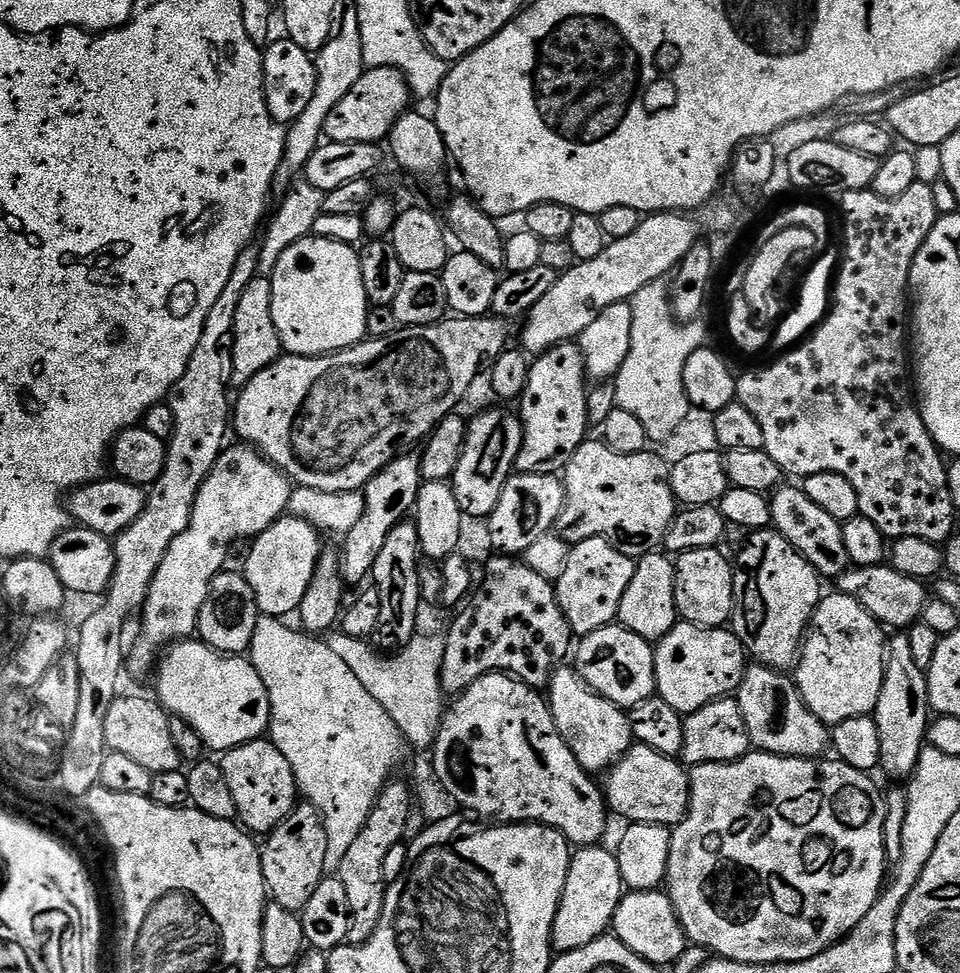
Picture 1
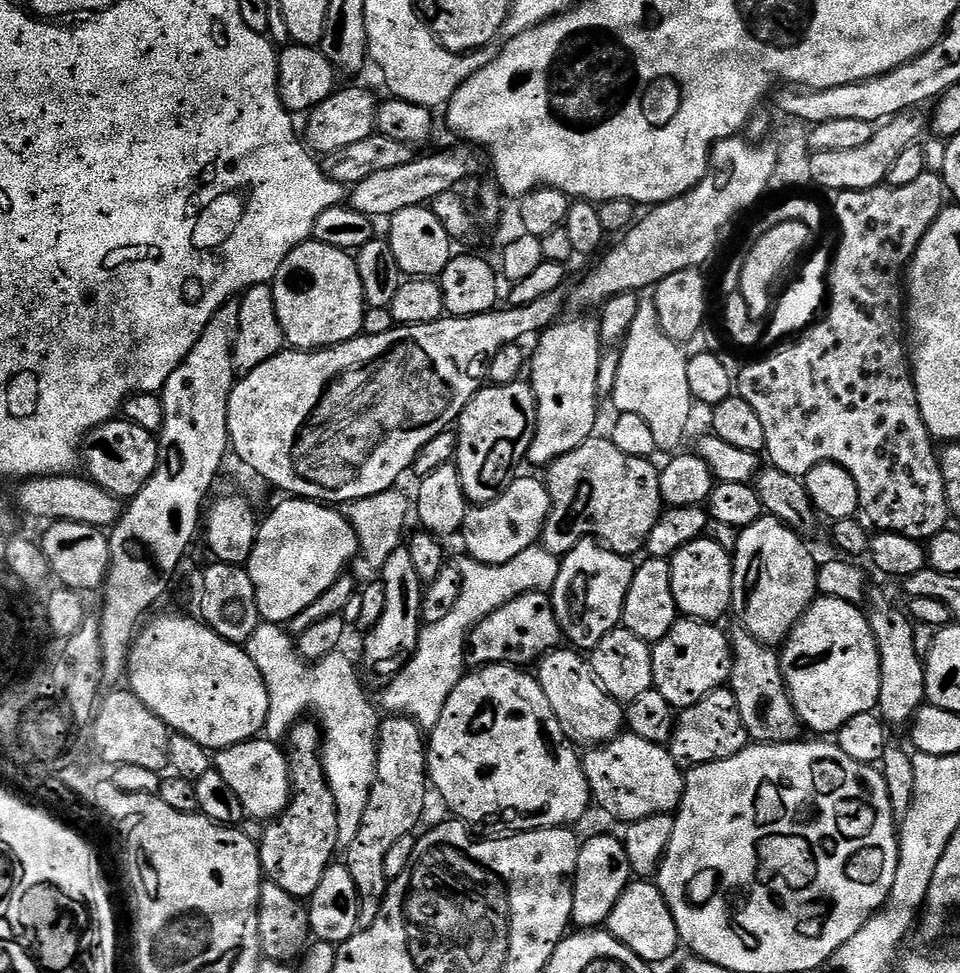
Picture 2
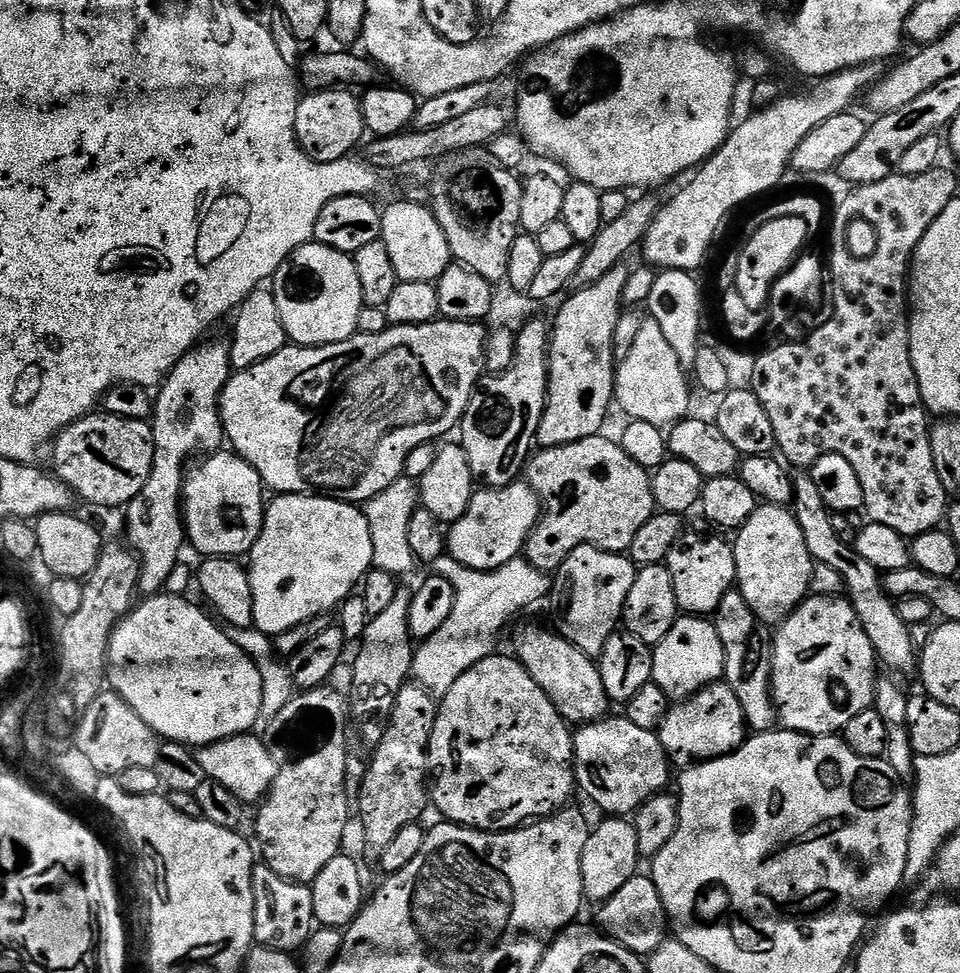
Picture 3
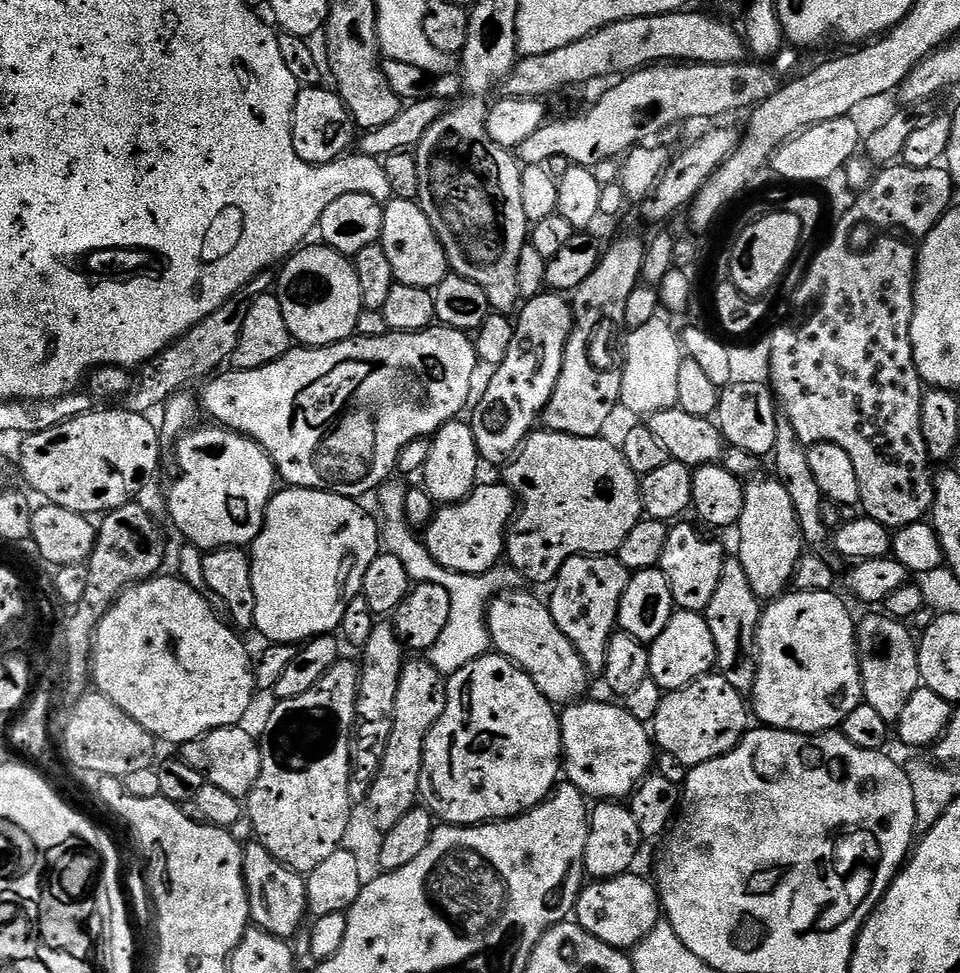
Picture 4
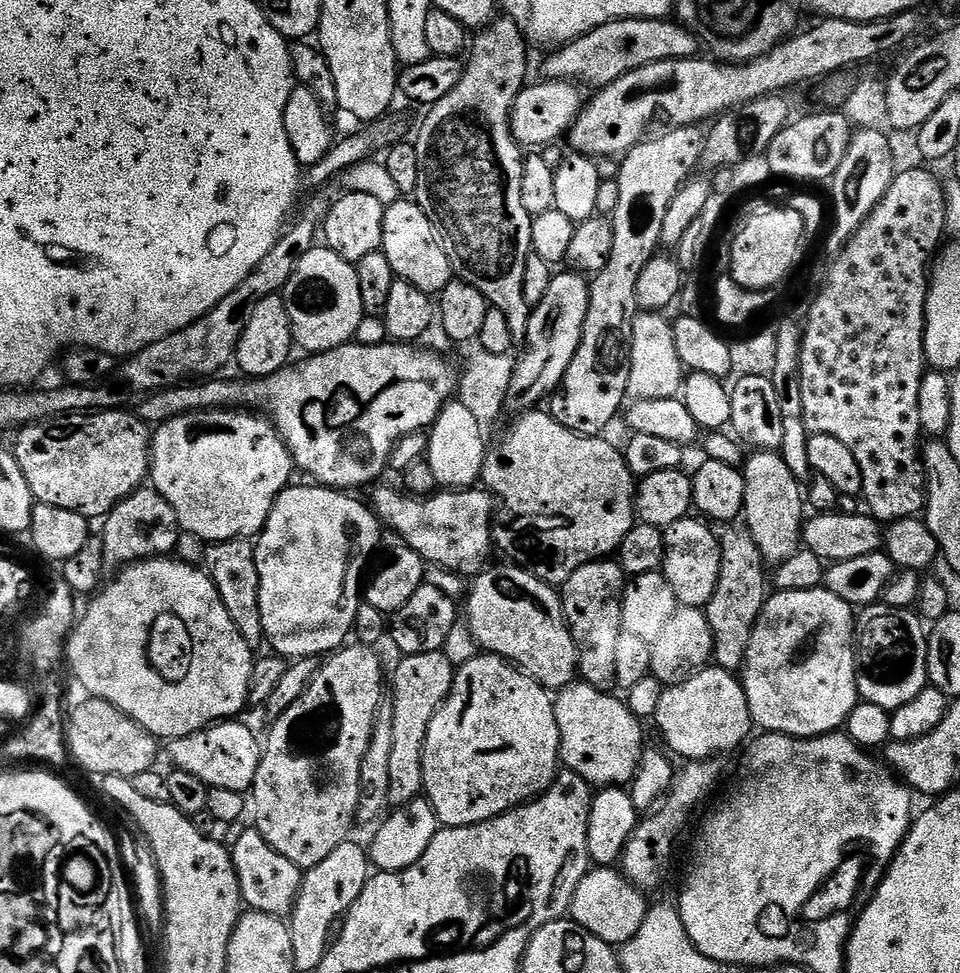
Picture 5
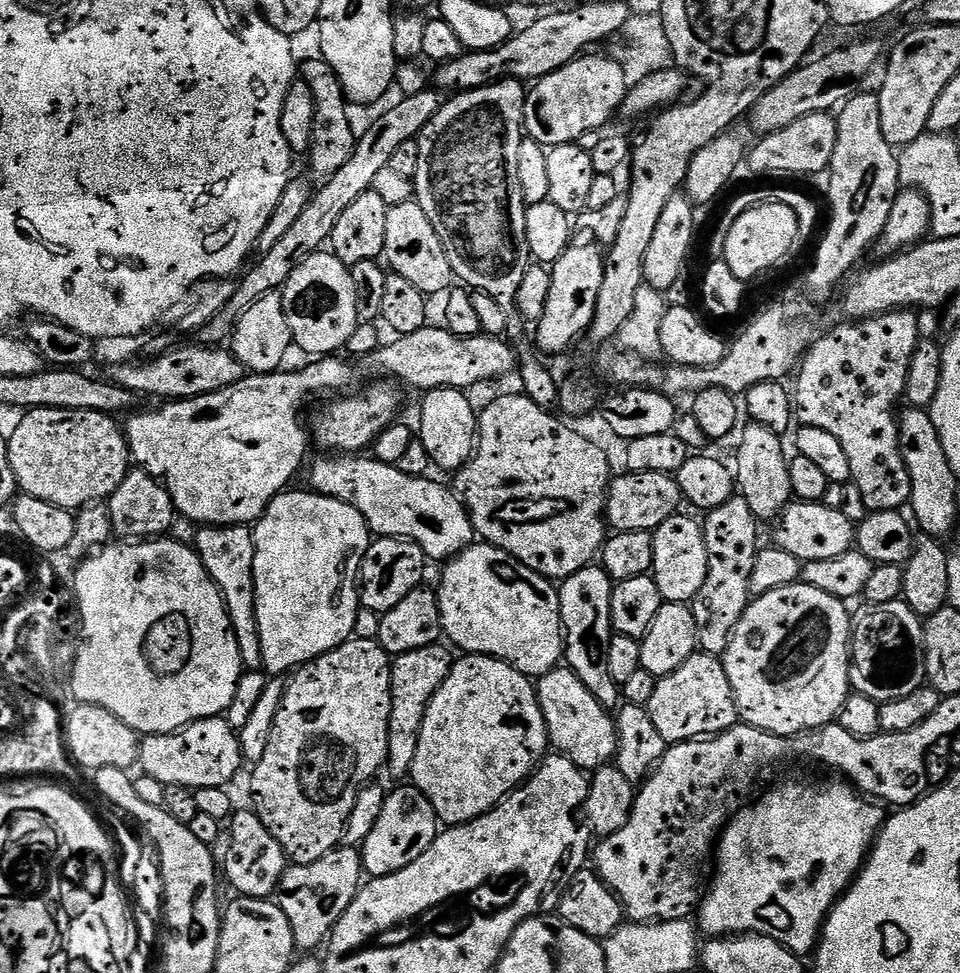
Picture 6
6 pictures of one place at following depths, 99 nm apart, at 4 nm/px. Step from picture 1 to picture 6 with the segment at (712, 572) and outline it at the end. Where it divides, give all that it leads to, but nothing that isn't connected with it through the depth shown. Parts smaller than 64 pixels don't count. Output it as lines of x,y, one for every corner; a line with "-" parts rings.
677,514
666,518
666,522
662,522
662,526
658,526
652,533
654,562
650,575
658,586
661,601
691,605
698,590
702,590
702,582
706,582
708,555
703,523
692,516
684,515

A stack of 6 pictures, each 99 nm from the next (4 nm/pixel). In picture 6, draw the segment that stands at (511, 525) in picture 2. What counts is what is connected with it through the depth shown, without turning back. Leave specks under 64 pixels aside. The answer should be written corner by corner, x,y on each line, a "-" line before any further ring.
324,454
321,460
313,462
312,473
308,476
312,483
309,484
311,491
354,506
354,510
358,510
358,514
362,514
362,518
368,523
369,533
377,537
397,536
399,540
413,540
429,561
447,562
474,543
472,519
463,499
449,485
447,488
432,479
402,474
402,470
398,470
395,464
383,464
368,454

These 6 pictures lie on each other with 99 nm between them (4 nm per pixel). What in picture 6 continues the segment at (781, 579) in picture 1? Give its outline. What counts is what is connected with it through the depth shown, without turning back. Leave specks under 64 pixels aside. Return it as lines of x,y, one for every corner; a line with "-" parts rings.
749,423
747,427
744,433
739,433
741,444
736,452
736,464
734,463
734,479
738,494
748,503
757,521
775,521
794,500
788,469
789,457
784,456
781,433
761,424

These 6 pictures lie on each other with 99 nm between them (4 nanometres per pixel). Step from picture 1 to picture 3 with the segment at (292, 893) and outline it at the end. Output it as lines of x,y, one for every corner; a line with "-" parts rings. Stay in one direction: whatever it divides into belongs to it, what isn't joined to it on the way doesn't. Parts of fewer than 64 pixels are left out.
321,686
301,691
299,694
293,695
292,699
286,702
286,706
282,706
282,710
278,710
278,714
274,714
274,718
263,725
264,732
262,731
262,739
276,763
276,777
268,795
264,797
262,803
259,805
258,811
260,813
256,816
256,836
260,839
258,852
259,855
260,852
264,855
261,856
263,863
268,864
270,870
274,870
274,874
282,874
282,878
293,880
299,884
311,885
312,881
318,878
318,874
322,874
322,869
330,862
330,858
341,855
343,848
340,847
344,844
344,831
348,828
348,795
350,795
348,787
348,773
350,771
350,759
348,760
348,728
350,732
350,708
346,703
345,697
343,695
339,696
335,690
337,691
332,686

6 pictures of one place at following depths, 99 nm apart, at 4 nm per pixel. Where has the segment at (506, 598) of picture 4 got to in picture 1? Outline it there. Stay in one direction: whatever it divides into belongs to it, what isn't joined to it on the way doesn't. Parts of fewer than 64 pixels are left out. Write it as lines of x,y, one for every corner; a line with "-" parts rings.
561,666
553,672
546,689
546,699
548,709
552,711
554,726
558,726
558,734
562,734
574,758
578,758
578,762
588,773
607,773
632,747
634,741
628,712
596,693
577,674
575,667

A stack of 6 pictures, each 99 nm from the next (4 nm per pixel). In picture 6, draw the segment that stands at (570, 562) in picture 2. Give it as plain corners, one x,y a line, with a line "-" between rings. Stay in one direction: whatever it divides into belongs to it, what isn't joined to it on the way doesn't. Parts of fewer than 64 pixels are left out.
589,566
566,578
558,588
567,667
584,683
586,690
590,690
590,694
594,694
594,698
598,698
598,702
609,710
615,709
622,700
621,685
610,678
608,661
610,642
614,635
610,614
613,587
614,581
603,566

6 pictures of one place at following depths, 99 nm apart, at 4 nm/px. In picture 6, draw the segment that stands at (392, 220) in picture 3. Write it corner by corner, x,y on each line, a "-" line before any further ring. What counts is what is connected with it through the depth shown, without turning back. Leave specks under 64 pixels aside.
409,202
389,208
383,259
388,260
387,267
395,275
406,278
406,282
418,286
418,290
422,293
441,292
444,294
453,287
454,277
446,250
430,218
426,218
426,210
422,210
422,206
418,203

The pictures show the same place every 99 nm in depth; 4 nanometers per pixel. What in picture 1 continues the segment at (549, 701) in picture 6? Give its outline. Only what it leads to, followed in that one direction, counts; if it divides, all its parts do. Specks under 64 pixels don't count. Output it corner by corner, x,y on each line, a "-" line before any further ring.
633,743
628,753
608,769
606,773
608,781
603,781
602,791
609,809
615,815
617,812
624,822
628,824
661,824
663,828
671,829
673,826
681,824
684,821
684,815
688,812
689,775
689,769
679,759
658,754
658,750
650,750
650,746

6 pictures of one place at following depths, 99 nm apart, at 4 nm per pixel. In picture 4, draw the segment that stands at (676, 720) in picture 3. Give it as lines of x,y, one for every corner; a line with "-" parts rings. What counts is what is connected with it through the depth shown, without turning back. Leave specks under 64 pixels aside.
709,674
682,686
673,692
665,692
662,698
662,706
658,706
658,714
650,725
650,731
654,737
654,744
668,756
673,756
680,764
685,764
685,769
696,768
702,762
710,762
714,758
724,756
730,750
740,745
744,733
749,731
748,716
750,720
750,708
745,697
726,678
718,674

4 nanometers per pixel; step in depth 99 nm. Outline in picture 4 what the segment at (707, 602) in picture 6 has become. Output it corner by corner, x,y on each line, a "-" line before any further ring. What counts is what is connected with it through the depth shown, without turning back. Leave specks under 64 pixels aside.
738,558
725,559
718,590
714,590
714,598
710,598
710,606
702,615
710,626
710,634
714,634
718,675
742,694
751,693
758,674
756,632
760,629
761,611
762,601
754,594
750,578
746,578
746,566

